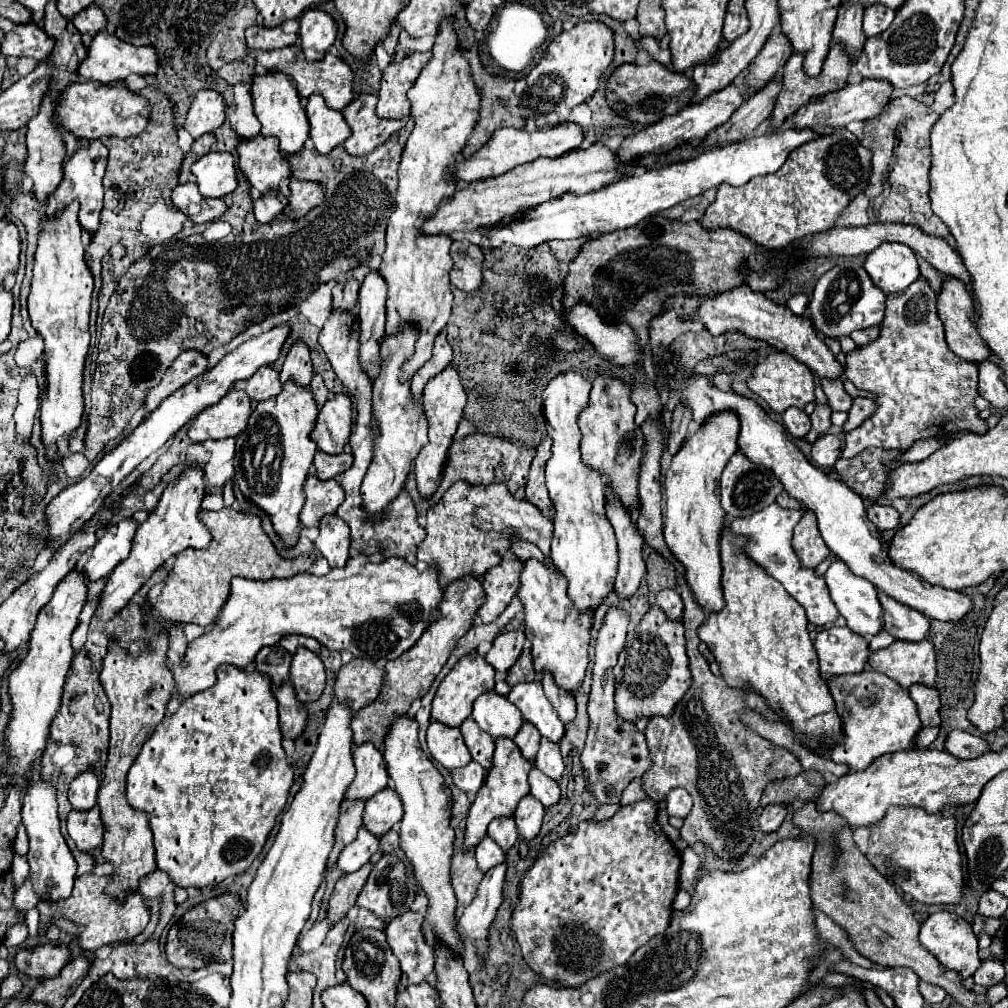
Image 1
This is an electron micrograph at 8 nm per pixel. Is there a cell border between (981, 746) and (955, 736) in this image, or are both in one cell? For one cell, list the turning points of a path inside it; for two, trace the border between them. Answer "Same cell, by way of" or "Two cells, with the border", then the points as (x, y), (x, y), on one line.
Same cell, by way of (976, 745)

